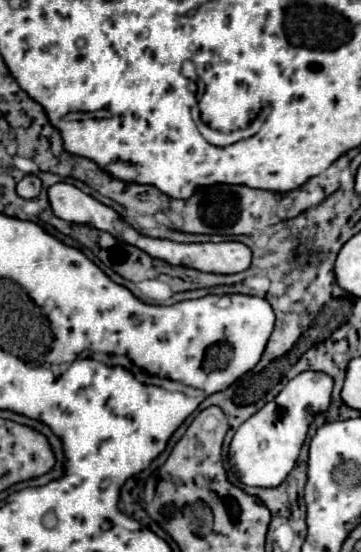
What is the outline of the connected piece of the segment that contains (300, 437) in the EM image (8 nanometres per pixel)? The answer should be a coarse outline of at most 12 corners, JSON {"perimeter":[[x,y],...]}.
{"perimeter":[[301,372],[239,426],[245,486],[277,488],[299,458],[331,376]]}

